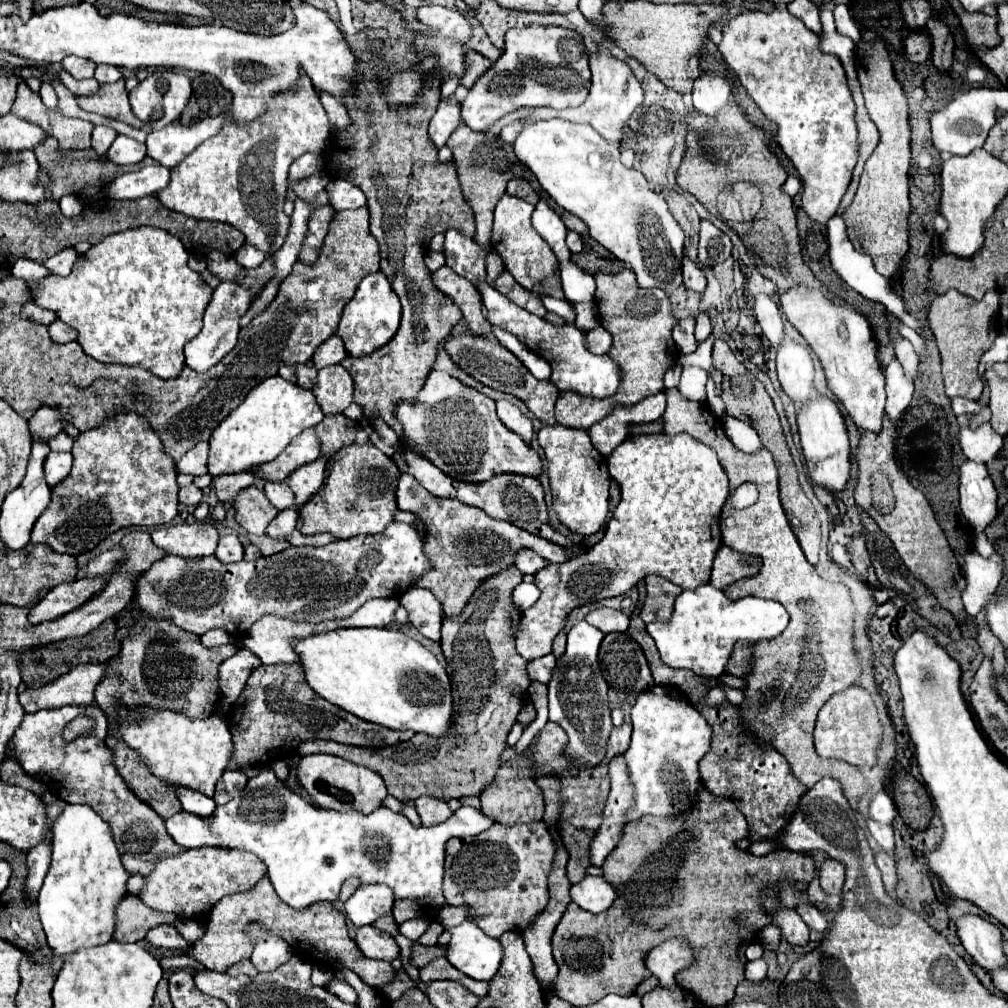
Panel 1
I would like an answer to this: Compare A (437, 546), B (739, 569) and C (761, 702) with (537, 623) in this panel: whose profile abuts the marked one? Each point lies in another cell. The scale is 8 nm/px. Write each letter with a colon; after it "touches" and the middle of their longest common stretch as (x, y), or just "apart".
A: touches (557, 563)
B: touches (712, 562)
C: touches (709, 447)

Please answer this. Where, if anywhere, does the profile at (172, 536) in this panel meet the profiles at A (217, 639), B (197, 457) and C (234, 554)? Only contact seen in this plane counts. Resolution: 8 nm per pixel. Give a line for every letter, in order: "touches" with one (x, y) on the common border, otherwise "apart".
A: apart
B: apart
C: touches (217, 543)

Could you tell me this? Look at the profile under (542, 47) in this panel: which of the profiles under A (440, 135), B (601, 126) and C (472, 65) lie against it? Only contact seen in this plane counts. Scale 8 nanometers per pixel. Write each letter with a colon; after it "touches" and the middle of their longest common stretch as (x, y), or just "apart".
A: touches (460, 112)
B: touches (564, 108)
C: touches (481, 75)

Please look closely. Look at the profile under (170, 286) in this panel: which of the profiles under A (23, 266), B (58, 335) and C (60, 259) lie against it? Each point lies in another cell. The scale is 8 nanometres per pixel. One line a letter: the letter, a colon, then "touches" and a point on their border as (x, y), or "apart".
A: touches (39, 280)
B: touches (69, 327)
C: touches (69, 272)

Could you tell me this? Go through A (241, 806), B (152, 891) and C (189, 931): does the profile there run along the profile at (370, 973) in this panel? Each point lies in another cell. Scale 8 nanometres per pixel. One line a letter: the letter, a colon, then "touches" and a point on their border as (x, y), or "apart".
A: touches (287, 903)
B: touches (230, 895)
C: touches (202, 937)

